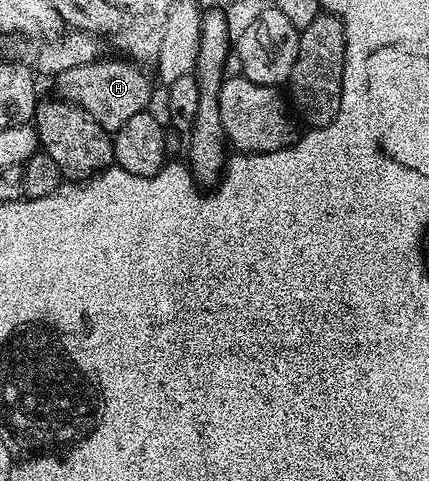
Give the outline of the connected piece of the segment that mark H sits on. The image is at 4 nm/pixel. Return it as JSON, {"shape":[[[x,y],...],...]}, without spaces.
{"shape":[[[102,57],[87,65],[75,65],[75,69],[63,69],[63,73],[55,77],[56,94],[70,103],[85,107],[87,113],[91,113],[91,117],[95,117],[95,121],[99,121],[99,125],[110,133],[127,125],[135,113],[146,110],[153,95],[153,87],[145,76],[146,68],[124,57],[116,58]]]}

